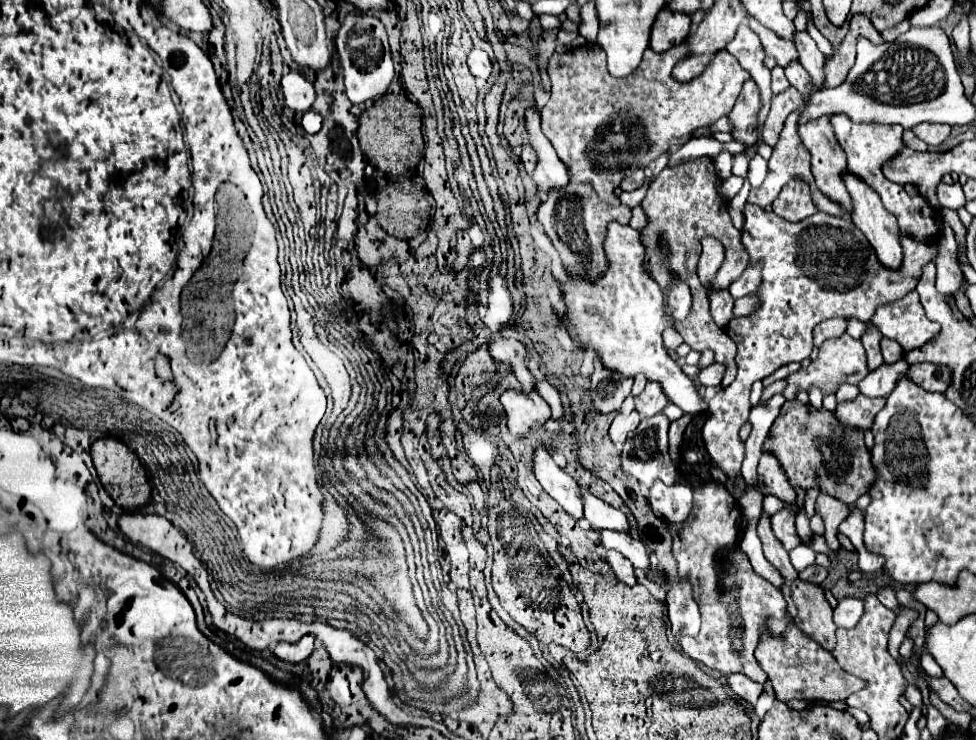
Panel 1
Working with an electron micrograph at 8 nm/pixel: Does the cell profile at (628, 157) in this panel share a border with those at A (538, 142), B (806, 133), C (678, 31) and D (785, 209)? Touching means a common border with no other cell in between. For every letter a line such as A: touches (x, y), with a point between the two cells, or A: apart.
A: touches (557, 155)
B: apart
C: touches (669, 48)
D: apart

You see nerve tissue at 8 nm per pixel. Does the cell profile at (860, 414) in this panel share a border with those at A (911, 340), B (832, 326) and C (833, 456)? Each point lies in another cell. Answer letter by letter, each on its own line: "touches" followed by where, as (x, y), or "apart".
A: apart
B: apart
C: touches (845, 426)

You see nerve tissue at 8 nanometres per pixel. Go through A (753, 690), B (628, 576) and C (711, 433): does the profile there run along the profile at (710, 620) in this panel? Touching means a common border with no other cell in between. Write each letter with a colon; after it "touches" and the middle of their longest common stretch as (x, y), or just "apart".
A: touches (747, 676)
B: apart
C: touches (726, 488)

